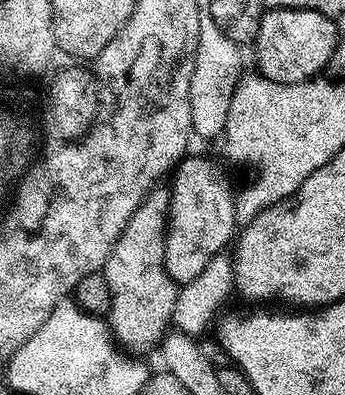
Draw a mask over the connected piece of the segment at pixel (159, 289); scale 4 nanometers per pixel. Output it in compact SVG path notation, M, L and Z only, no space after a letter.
M152 189L134 216L130 216L102 271L110 284L112 297L106 319L110 334L117 343L121 342L126 349L133 350L136 356L144 356L140 354L159 347L172 320L178 289L172 277L164 271L164 227L169 191L160 189Z

